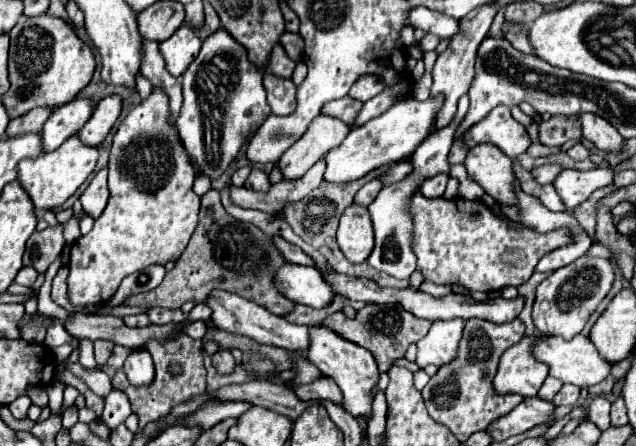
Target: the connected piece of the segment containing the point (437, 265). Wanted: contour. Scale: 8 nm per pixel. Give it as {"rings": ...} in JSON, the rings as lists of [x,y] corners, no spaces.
{"rings":[[[417,189],[415,195],[409,199],[409,215],[413,219],[411,249],[417,255],[417,269],[423,273],[423,279],[437,285],[461,285],[467,291],[499,291],[507,285],[519,287],[533,275],[539,259],[545,253],[571,243],[571,231],[563,227],[549,233],[537,233],[519,221],[499,217],[481,201],[471,201],[463,197],[445,199],[443,195],[439,199],[427,199],[421,189]]]}

